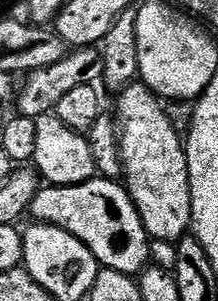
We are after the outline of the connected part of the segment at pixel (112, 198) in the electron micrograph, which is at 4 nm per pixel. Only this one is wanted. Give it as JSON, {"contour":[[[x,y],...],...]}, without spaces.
{"contour":[[[95,176],[75,186],[43,185],[32,200],[28,214],[34,222],[48,222],[76,236],[90,249],[92,256],[96,256],[99,267],[138,276],[151,265],[152,239],[121,181]]]}

